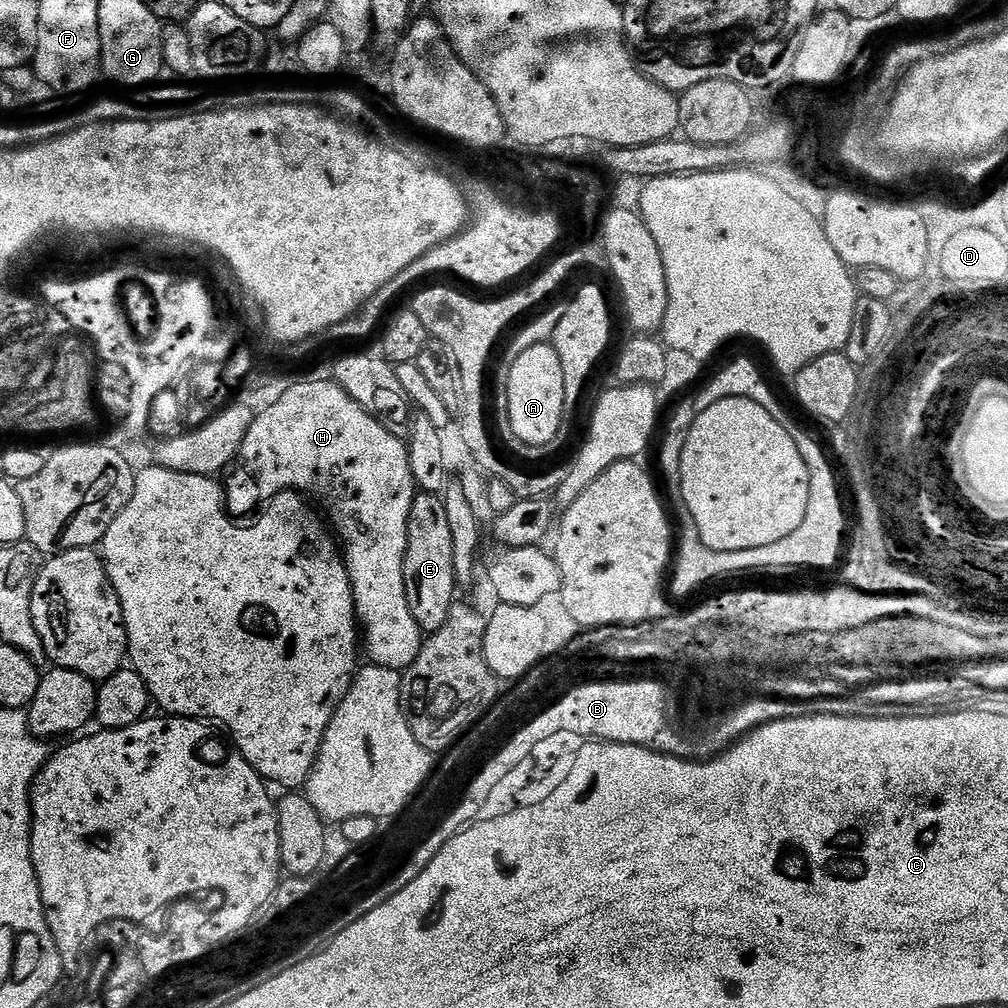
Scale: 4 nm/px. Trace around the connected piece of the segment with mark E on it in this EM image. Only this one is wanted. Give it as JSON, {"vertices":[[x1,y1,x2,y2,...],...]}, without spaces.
{"vertices":[[420,492,410,506,404,581,406,582,406,602,410,602,410,614,414,614,414,622,418,622,421,633,431,634,438,631,448,621,452,605,457,603,458,585,454,570,453,535,450,534,449,519,446,518,446,506,437,493]]}

